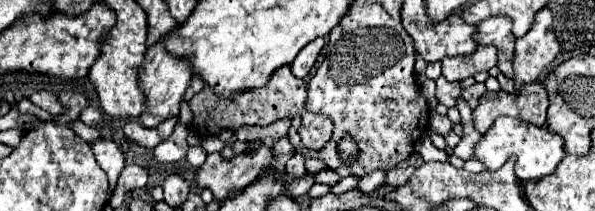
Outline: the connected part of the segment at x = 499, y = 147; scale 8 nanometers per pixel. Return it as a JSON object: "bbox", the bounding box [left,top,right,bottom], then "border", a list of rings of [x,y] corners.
{"bbox":[474,117,564,181],"border":[[[498,117],[498,121],[494,121],[494,125],[474,145],[474,157],[480,159],[488,171],[496,171],[512,155],[516,157],[516,167],[514,167],[516,177],[520,181],[530,181],[530,179],[536,181],[544,175],[554,173],[554,169],[562,161],[562,157],[564,157],[562,139],[558,135],[550,133],[546,127],[530,125],[518,117]]]}

